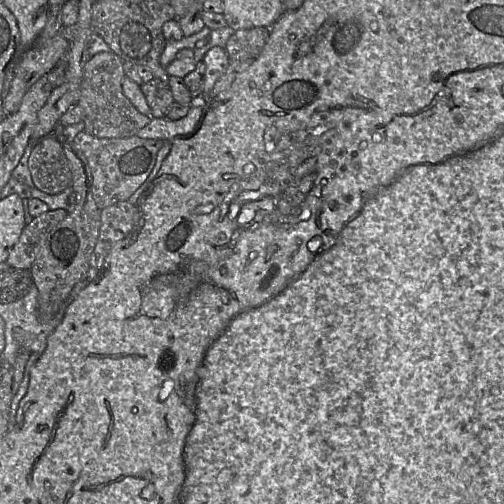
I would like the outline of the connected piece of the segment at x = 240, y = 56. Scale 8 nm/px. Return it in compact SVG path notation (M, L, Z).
M255 27L237 30L226 43L225 50L230 61L255 59L268 40L270 28Z

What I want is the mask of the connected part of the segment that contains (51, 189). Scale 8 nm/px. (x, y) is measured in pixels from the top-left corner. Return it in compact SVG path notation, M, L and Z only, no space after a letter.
M54 134L47 135L39 141L30 140L21 160L13 170L12 177L48 194L59 194L72 187L72 172L62 142Z

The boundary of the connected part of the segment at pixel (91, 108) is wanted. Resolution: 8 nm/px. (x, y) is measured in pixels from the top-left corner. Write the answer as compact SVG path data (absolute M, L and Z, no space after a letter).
M112 51L92 56L85 65L78 104L84 111L84 131L96 138L129 138L147 126L153 117L140 113L125 96L122 88L126 77L124 61Z

